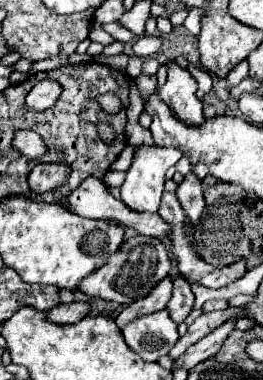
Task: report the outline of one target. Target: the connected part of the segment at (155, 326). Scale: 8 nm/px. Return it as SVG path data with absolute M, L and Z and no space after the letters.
M160 310L130 322L122 328L122 336L140 358L150 362L168 354L180 338L176 322L170 318L168 310Z

